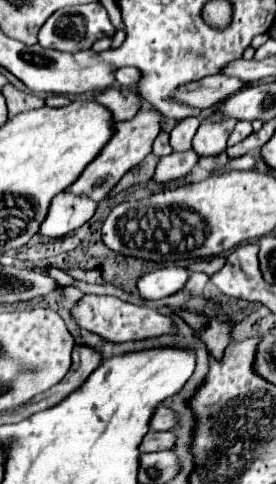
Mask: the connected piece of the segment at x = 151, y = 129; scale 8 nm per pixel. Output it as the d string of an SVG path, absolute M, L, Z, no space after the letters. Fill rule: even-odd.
M140 111L130 121L118 121L114 125L114 137L110 137L110 145L106 145L106 149L102 149L102 153L98 153L98 157L90 161L90 165L82 171L82 177L78 177L78 181L74 181L74 185L70 185L66 193L78 193L78 195L86 193L86 197L98 203L106 199L108 193L114 189L114 185L152 151L152 141L156 139L158 131L160 131L160 115L154 111Z

